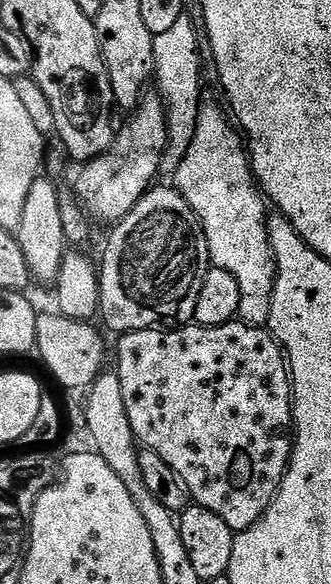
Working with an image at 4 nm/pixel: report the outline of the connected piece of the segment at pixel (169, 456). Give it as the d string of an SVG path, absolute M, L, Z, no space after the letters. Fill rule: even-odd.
M234 321L218 327L198 327L196 325L177 325L172 329L150 329L147 331L126 331L117 343L117 366L115 372L122 385L123 402L126 406L127 418L130 422L136 442L146 451L159 453L171 469L183 481L189 490L190 500L203 509L211 509L211 513L219 513L227 525L231 525L234 533L245 531L255 521L263 517L263 513L277 496L279 485L283 481L289 461L293 457L293 385L289 378L289 368L281 344L269 334L265 327L249 327L246 323Z

